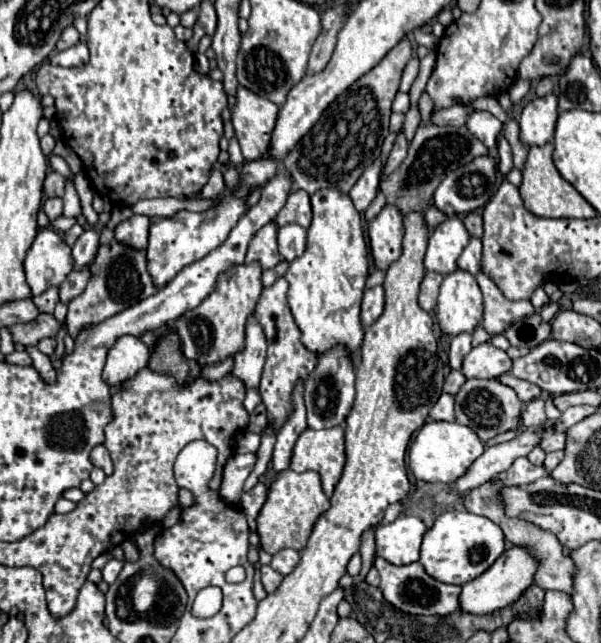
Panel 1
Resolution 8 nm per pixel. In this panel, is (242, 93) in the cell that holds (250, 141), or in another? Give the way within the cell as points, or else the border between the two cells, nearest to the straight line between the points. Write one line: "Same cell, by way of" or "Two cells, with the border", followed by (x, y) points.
Same cell, by way of (250, 130)

